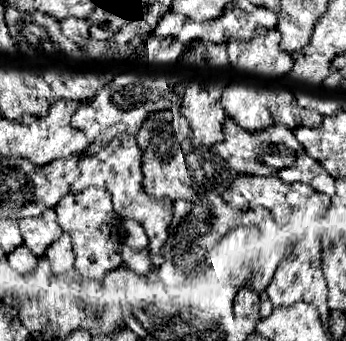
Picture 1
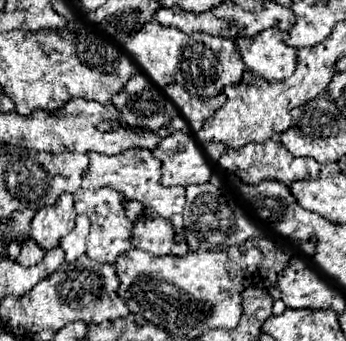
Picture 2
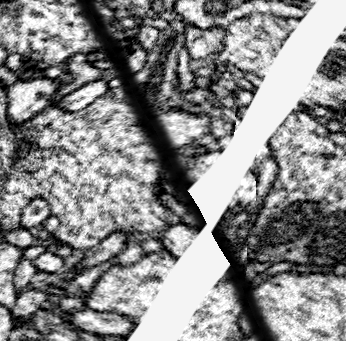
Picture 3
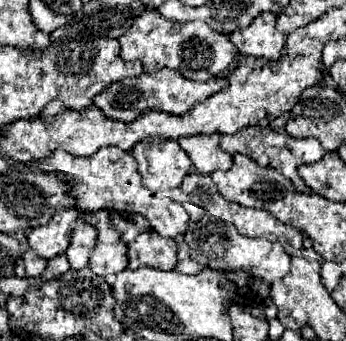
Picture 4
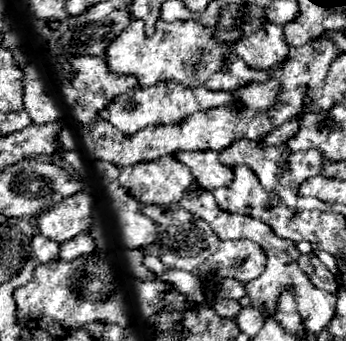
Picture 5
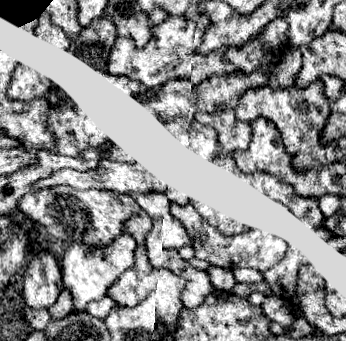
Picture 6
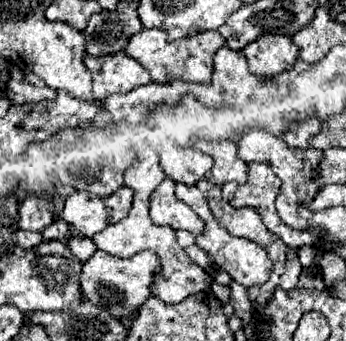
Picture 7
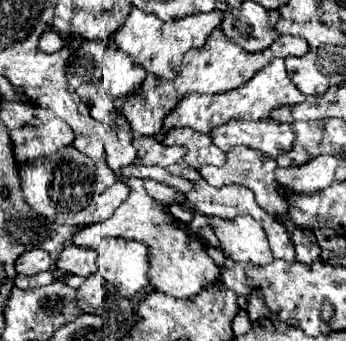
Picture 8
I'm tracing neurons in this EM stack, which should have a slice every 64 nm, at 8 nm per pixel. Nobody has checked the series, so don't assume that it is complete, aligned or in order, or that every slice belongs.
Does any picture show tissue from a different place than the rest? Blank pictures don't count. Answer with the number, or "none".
3

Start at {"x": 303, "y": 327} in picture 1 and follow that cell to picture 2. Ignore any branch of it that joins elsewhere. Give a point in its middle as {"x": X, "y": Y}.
{"x": 314, "y": 336}

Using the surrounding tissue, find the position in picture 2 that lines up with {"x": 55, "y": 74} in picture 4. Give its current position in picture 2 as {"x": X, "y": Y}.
{"x": 80, "y": 66}

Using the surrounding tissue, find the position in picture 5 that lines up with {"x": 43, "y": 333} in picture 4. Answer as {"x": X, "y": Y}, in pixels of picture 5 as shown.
{"x": 52, "y": 323}

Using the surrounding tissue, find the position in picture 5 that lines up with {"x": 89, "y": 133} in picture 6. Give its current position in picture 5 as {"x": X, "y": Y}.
{"x": 99, "y": 92}

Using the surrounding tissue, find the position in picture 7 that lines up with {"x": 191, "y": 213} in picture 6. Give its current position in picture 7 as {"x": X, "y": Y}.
{"x": 196, "y": 200}

